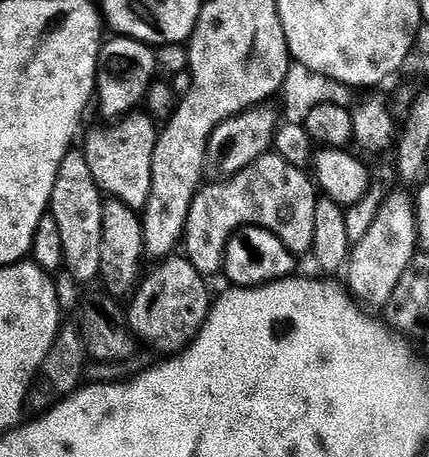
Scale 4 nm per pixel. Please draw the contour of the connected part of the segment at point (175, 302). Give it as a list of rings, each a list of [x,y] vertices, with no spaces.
[[[173,255],[157,265],[160,266],[149,277],[147,274],[131,294],[132,306],[126,312],[126,320],[137,342],[145,341],[150,348],[164,353],[160,355],[176,355],[204,326],[210,308],[209,282],[184,255]]]

